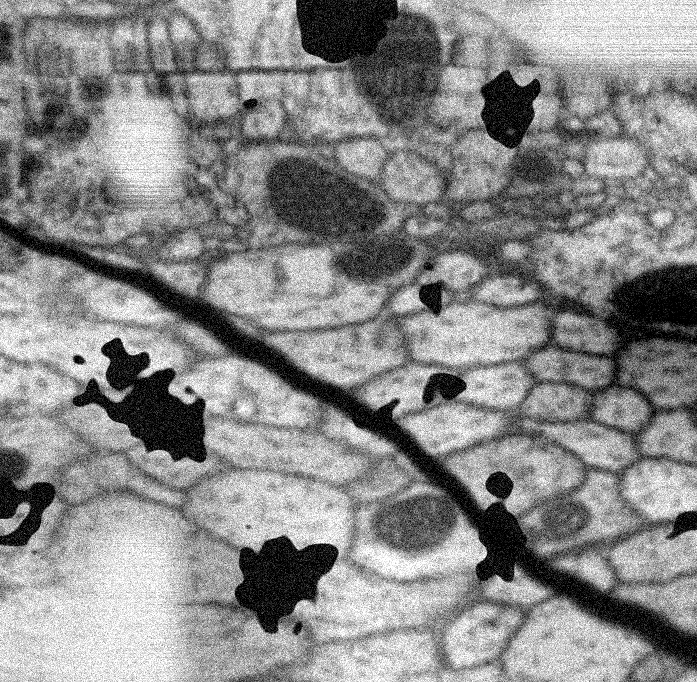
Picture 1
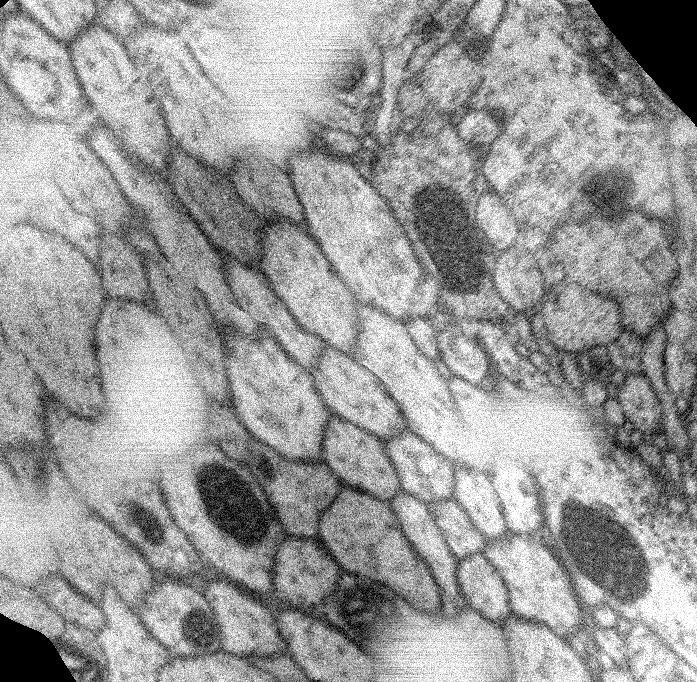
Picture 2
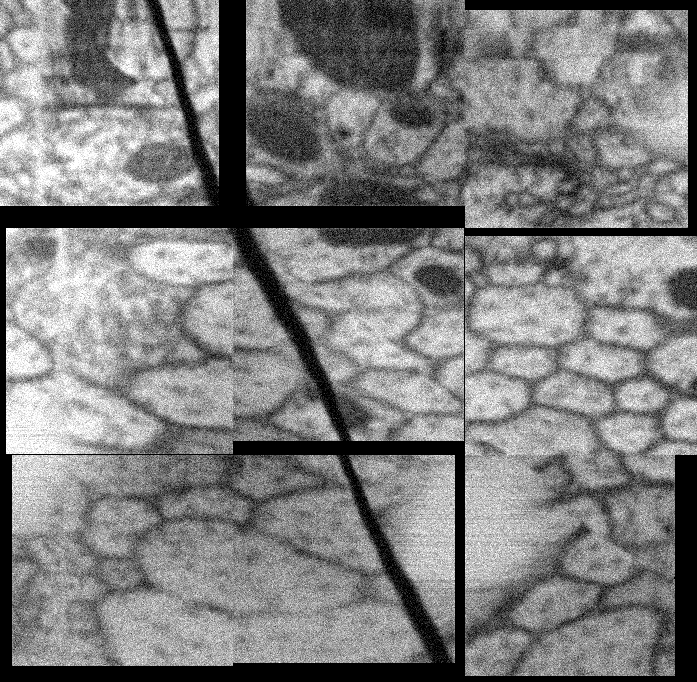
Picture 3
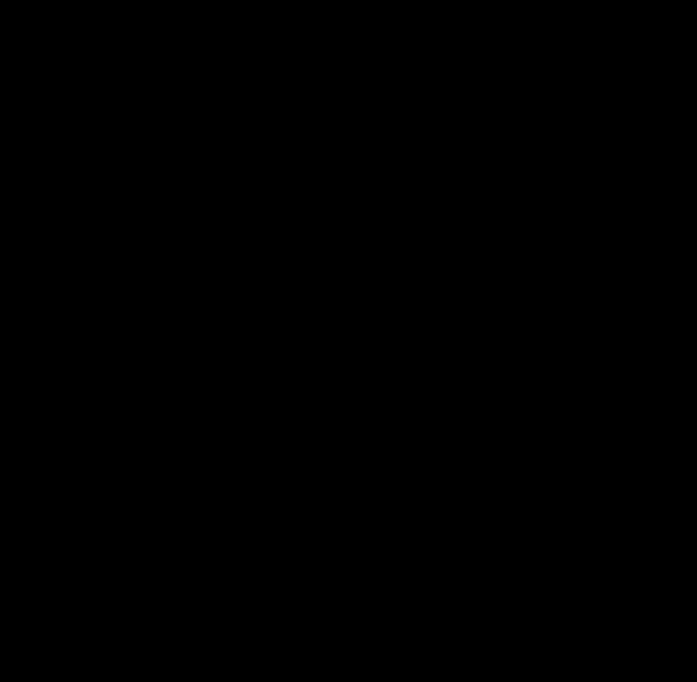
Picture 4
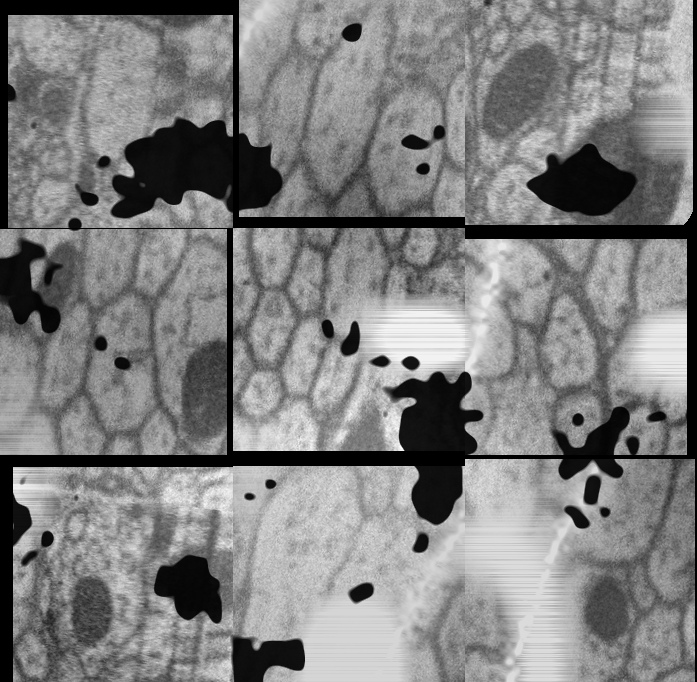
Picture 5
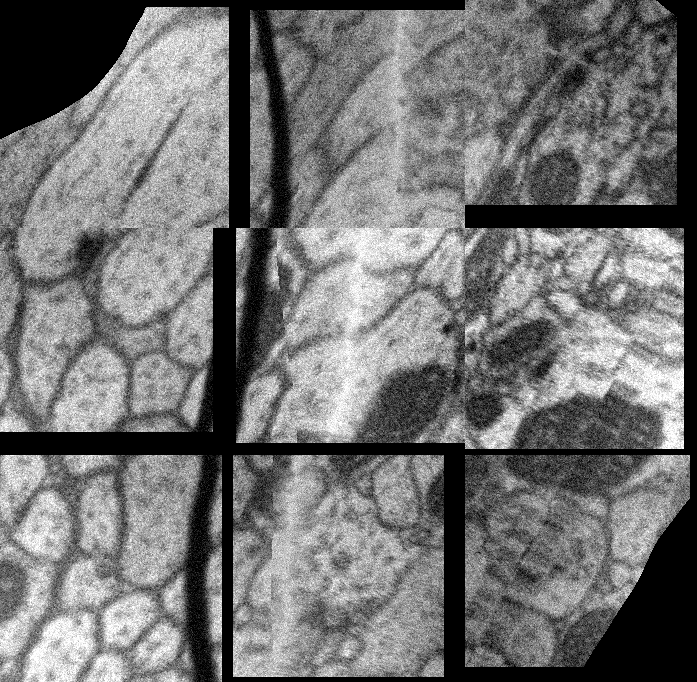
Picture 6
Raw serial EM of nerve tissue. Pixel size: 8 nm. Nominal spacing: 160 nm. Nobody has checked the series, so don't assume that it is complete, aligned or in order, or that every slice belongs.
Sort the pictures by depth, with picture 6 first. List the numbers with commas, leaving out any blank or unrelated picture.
6, 3, 5, 1, 2

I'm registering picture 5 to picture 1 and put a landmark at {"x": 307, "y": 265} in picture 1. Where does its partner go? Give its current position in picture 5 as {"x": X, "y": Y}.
{"x": 217, "y": 321}

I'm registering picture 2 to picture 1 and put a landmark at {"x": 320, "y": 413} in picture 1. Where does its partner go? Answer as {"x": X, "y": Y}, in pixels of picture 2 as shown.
{"x": 263, "y": 376}

